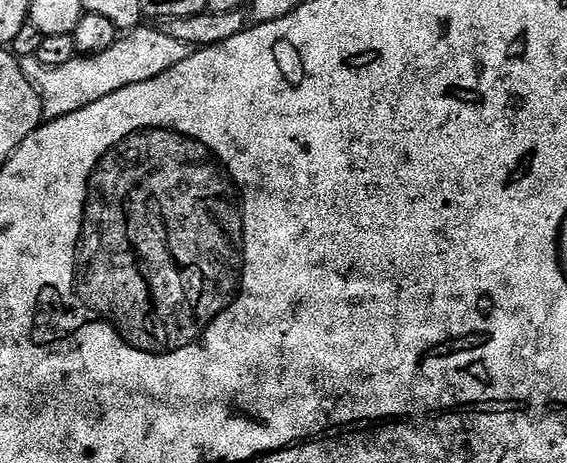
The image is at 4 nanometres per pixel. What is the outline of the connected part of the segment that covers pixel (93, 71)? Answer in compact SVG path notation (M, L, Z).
M142 25L122 34L111 49L103 49L98 55L81 55L67 61L67 65L45 67L36 55L20 59L23 73L37 86L43 101L45 119L62 119L64 115L75 113L95 101L103 101L111 93L123 89L127 85L139 85L143 81L151 81L151 77L159 77L159 73L167 73L179 61L187 61L195 48L187 45L187 41L179 41L176 37L167 37L156 26Z

